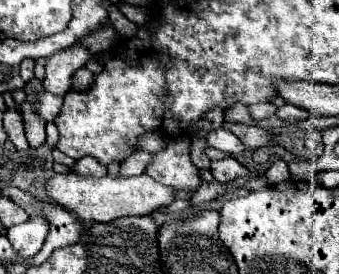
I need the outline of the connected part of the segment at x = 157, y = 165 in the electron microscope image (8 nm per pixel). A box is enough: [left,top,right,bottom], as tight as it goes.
[146,135,202,191]

